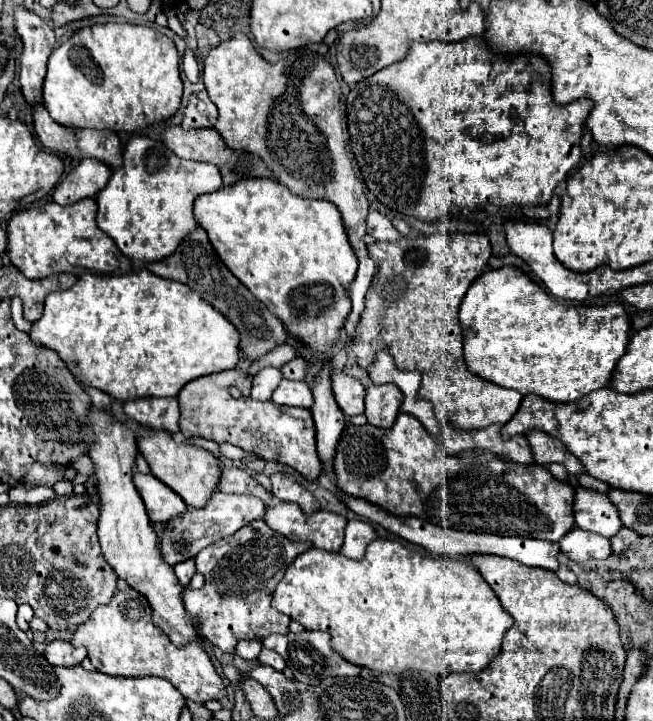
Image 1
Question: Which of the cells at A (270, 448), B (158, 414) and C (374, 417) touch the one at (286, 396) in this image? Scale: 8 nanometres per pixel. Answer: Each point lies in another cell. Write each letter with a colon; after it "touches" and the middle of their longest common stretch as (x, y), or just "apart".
A: touches (289, 405)
B: apart
C: apart

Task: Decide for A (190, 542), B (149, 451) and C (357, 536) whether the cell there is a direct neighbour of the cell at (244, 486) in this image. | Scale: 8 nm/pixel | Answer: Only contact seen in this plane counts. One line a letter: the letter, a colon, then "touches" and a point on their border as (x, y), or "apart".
A: touches (244, 493)
B: touches (218, 478)
C: apart

